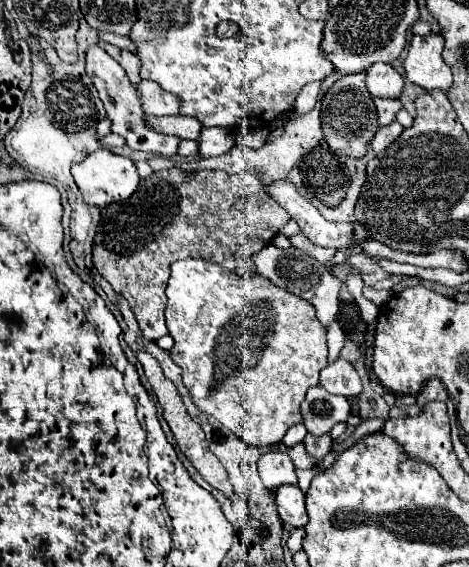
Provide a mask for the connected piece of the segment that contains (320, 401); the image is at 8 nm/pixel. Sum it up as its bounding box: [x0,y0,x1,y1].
[302,387,350,433]

